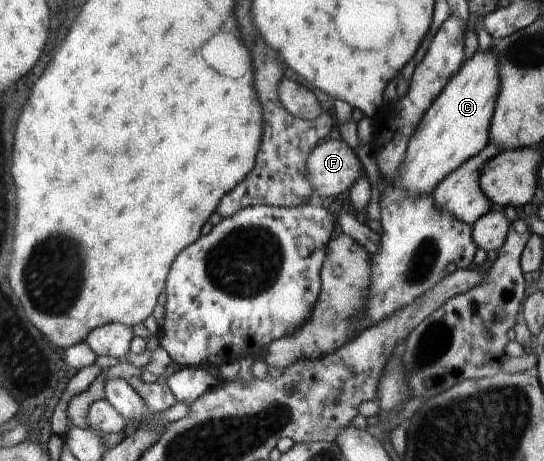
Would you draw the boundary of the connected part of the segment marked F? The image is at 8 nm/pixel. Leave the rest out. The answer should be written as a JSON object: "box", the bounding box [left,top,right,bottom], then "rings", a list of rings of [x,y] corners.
{"box":[305,140,366,200],"rings":[[[343,140],[319,144],[309,154],[305,166],[314,196],[323,200],[350,191],[357,176],[366,174],[359,156]]]}

